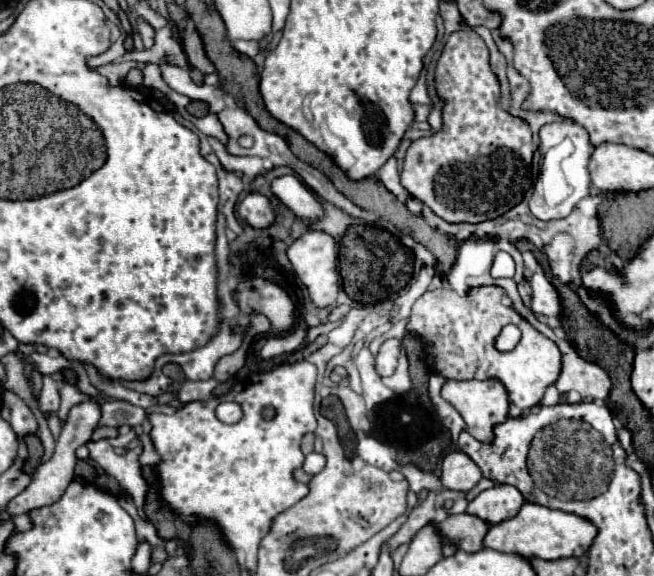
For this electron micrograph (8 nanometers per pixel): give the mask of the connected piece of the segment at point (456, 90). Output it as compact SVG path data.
M473 30L453 32L445 44L439 58L437 70L437 94L445 100L443 106L443 128L429 138L415 140L405 156L401 186L411 198L427 204L439 218L451 224L477 224L485 220L495 220L517 206L525 192L531 188L531 130L527 122L513 118L497 106L499 82L489 68L489 52L483 40Z

